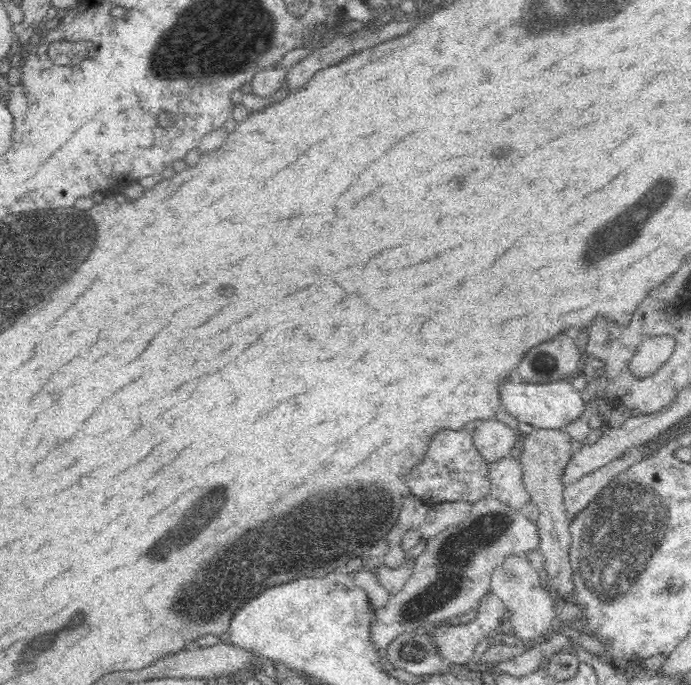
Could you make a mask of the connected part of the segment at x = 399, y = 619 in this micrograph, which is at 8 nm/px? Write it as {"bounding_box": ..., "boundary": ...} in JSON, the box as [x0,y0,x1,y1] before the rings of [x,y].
{"bounding_box":[372,496,539,650],"boundary":[[[490,496],[475,501],[471,513],[459,524],[449,526],[426,542],[426,549],[415,560],[412,575],[406,586],[392,595],[380,610],[376,610],[372,620],[372,644],[383,650],[400,634],[427,630],[434,625],[448,623],[453,619],[464,619],[465,615],[476,610],[482,598],[491,591],[491,577],[498,566],[503,566],[509,557],[526,559],[532,550],[539,548],[539,530],[534,521]]]}

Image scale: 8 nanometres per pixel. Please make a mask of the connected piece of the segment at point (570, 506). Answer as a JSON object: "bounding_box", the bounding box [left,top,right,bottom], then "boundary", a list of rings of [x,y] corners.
{"bounding_box":[563,435,670,520],"boundary":[[[659,435],[656,439],[646,442],[646,444],[628,448],[622,456],[565,487],[563,501],[565,502],[568,520],[572,520],[578,512],[582,512],[598,496],[599,492],[602,492],[602,489],[614,480],[615,476],[623,474],[630,465],[653,455],[668,441],[670,440],[663,440]]]}

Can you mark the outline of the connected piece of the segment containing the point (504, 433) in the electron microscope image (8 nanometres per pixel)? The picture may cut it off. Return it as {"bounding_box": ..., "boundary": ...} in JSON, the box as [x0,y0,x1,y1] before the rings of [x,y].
{"bounding_box":[464,418,520,463],"boundary":[[[496,418],[473,420],[465,424],[464,429],[470,432],[475,447],[488,463],[510,455],[510,450],[520,437],[517,430]]]}

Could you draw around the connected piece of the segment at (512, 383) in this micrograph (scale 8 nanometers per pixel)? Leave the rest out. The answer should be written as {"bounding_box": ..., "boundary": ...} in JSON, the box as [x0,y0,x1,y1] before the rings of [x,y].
{"bounding_box":[498,376,587,429],"boundary":[[[508,376],[504,382],[500,382],[498,392],[500,393],[501,410],[518,419],[519,422],[530,424],[534,429],[565,428],[576,418],[582,416],[587,404],[580,395],[581,391],[570,383],[570,379],[548,384],[532,384],[522,382],[517,376]]]}

